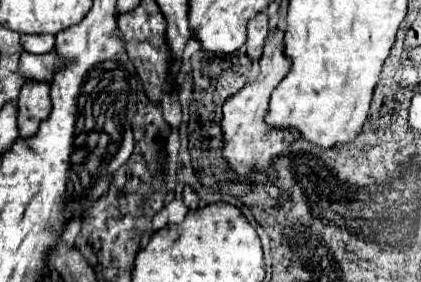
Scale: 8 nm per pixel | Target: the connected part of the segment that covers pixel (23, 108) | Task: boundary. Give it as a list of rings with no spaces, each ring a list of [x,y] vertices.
[[[26,80],[18,98],[18,128],[20,136],[32,136],[38,130],[38,124],[50,112],[50,92],[46,82]]]

